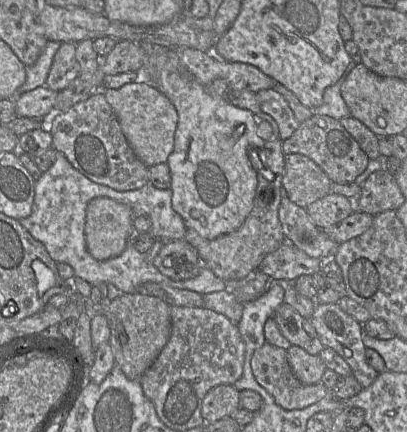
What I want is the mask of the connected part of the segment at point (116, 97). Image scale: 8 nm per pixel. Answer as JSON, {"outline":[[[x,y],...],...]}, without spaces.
{"outline":[[[147,81],[126,84],[119,89],[104,89],[104,96],[137,158],[147,167],[167,163],[178,126],[178,113],[170,100]]]}

